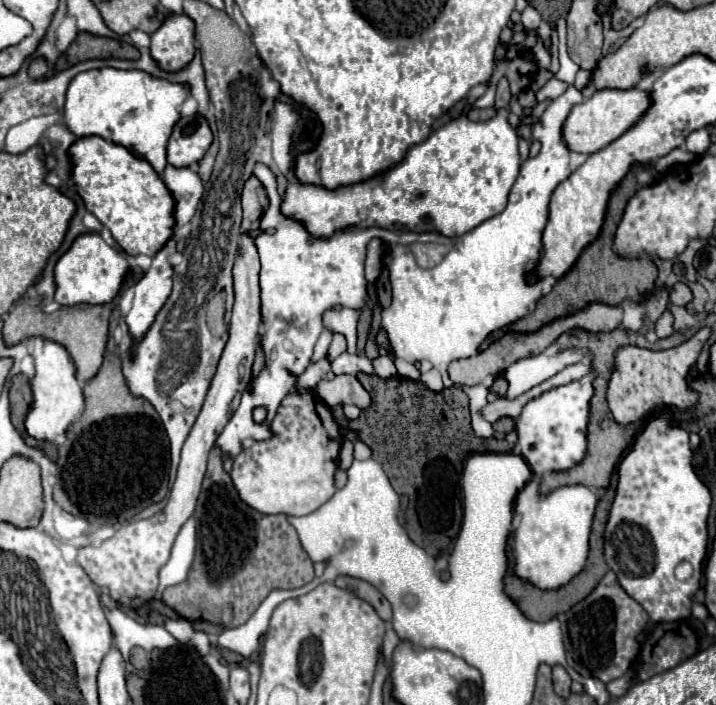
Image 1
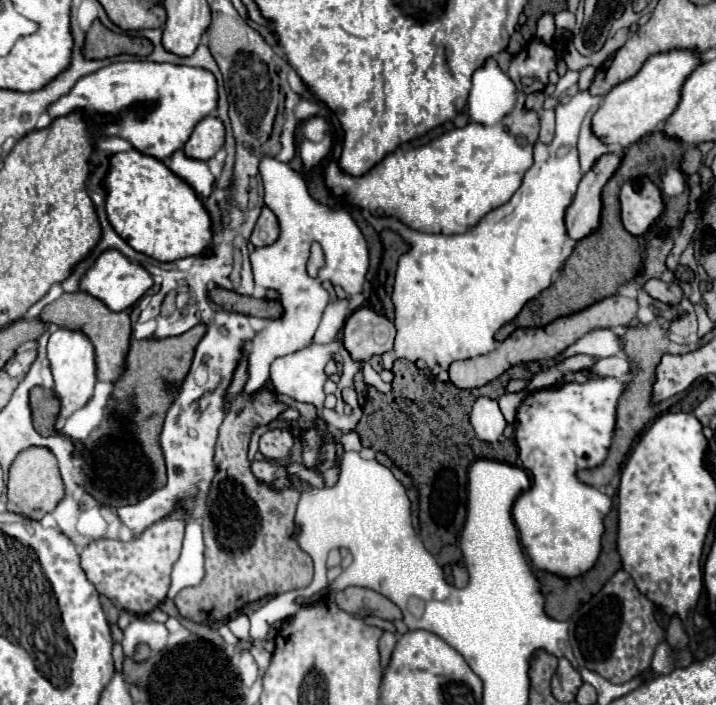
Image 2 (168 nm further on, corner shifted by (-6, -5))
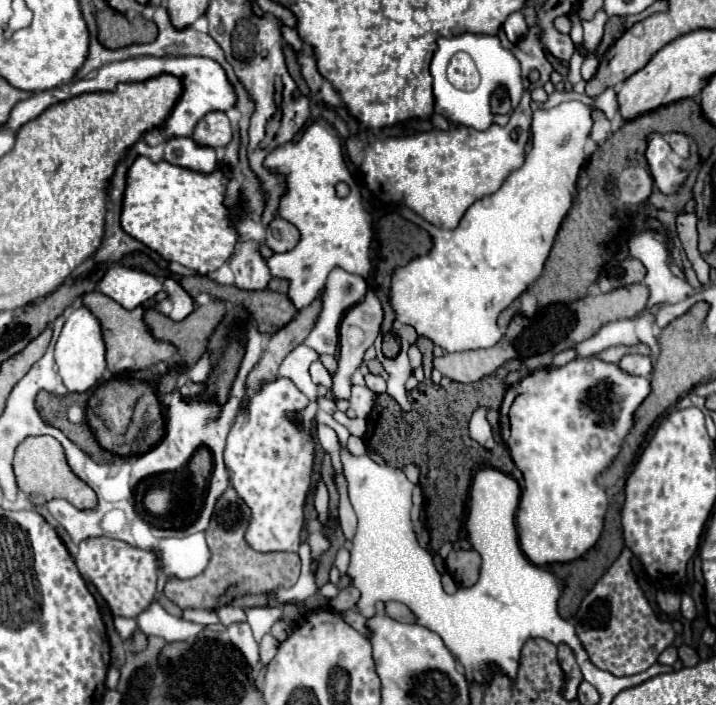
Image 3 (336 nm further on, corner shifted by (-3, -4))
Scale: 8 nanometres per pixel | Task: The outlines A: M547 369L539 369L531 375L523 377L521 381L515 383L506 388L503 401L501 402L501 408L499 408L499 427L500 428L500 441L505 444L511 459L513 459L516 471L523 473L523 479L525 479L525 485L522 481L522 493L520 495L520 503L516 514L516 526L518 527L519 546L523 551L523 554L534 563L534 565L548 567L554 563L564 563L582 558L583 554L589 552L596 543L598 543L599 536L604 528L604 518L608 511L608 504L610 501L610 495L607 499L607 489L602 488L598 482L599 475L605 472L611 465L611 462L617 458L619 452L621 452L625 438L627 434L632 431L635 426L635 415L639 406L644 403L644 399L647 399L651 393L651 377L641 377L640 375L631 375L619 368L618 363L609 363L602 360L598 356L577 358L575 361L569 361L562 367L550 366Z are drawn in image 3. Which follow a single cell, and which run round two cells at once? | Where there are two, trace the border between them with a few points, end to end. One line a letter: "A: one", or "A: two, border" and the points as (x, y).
A: one

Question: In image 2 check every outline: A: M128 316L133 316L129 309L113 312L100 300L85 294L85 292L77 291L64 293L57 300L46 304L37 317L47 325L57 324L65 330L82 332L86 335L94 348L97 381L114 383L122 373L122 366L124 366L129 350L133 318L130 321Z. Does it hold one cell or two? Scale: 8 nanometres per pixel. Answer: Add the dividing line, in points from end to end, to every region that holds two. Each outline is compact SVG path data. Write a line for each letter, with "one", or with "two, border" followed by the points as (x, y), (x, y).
A: one

